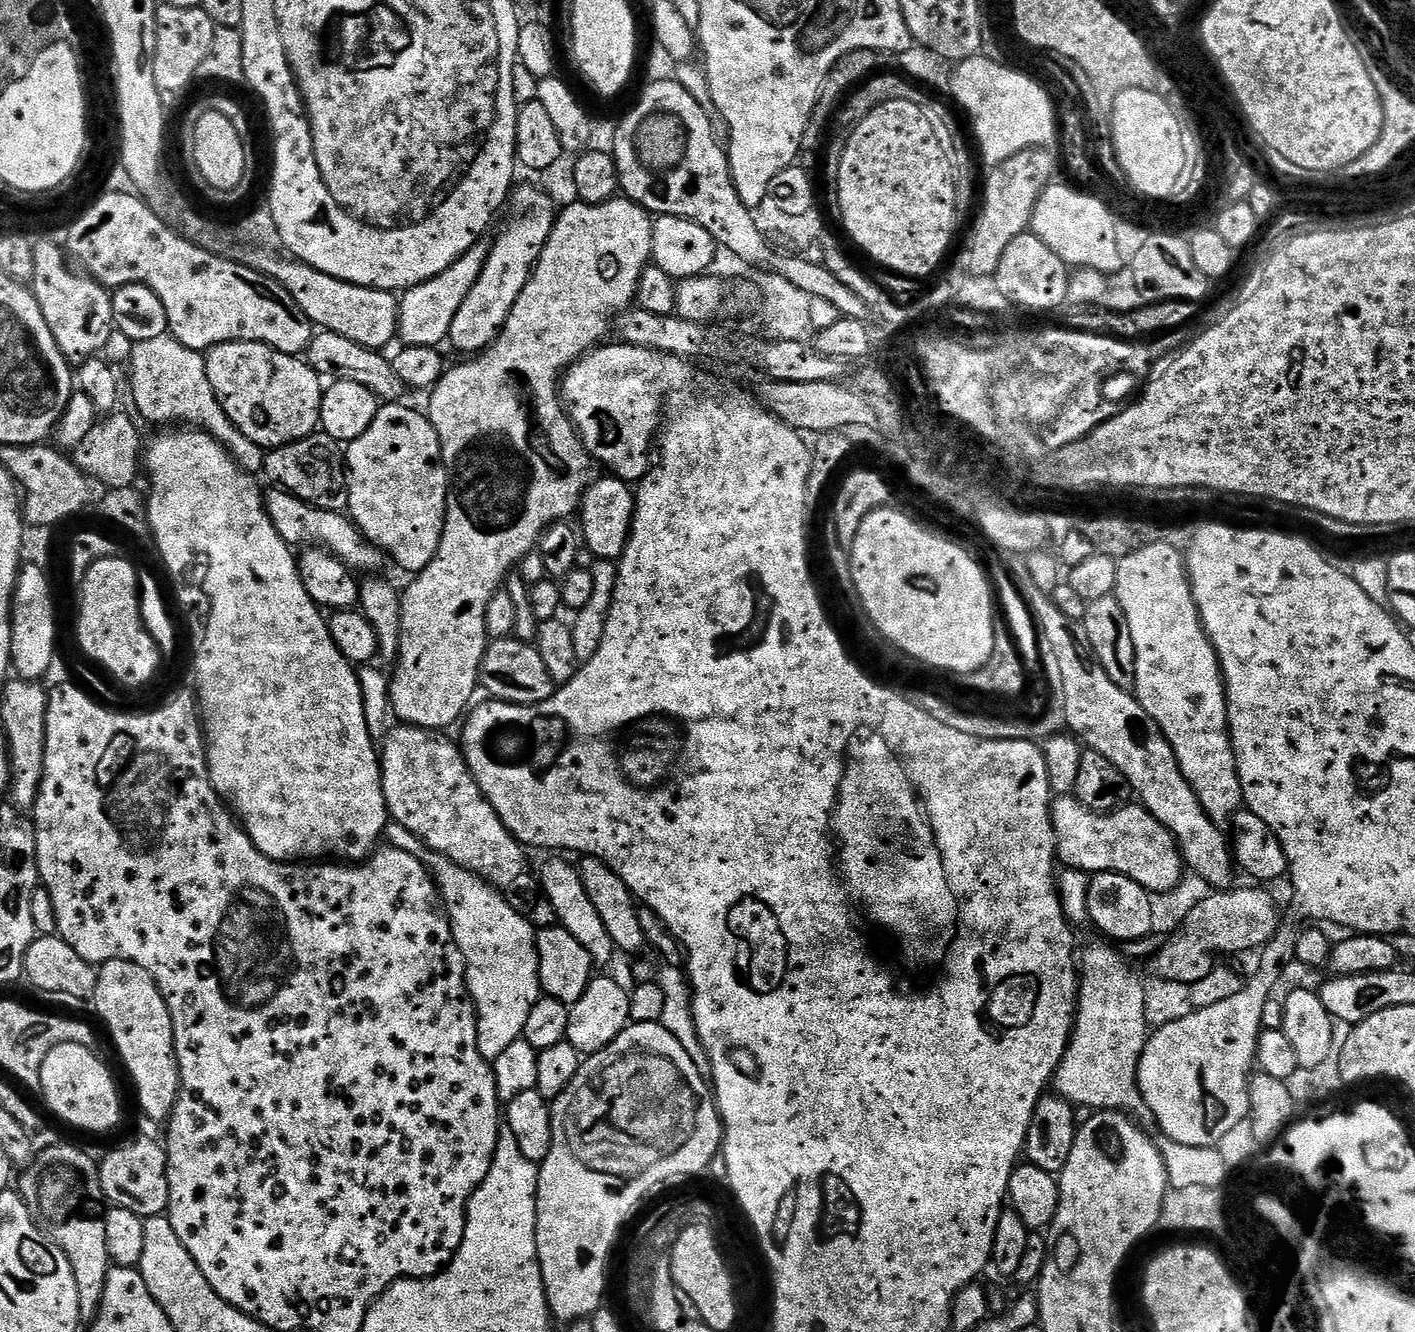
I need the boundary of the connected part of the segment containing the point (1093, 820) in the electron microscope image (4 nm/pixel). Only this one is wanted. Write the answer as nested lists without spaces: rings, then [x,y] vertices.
[[[1057,795],[1052,801],[1052,829],[1056,835],[1056,859],[1064,868],[1076,868],[1079,872],[1087,872],[1095,874],[1098,872],[1117,872],[1123,876],[1129,876],[1134,882],[1138,882],[1145,888],[1149,894],[1155,892],[1170,891],[1175,887],[1182,877],[1182,861],[1180,859],[1180,849],[1176,846],[1176,840],[1166,830],[1166,826],[1162,826],[1162,822],[1158,822],[1145,810],[1139,803],[1128,802],[1116,809],[1115,812],[1091,812],[1086,810],[1086,806],[1082,806],[1077,802],[1075,795]]]

